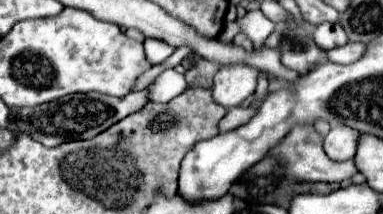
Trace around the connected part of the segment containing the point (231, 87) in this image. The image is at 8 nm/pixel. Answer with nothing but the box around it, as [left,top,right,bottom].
[212,63,260,109]

